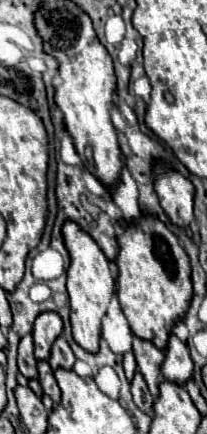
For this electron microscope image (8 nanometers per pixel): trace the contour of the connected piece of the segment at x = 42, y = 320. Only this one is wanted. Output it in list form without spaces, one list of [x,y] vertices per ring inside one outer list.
[[[41,312],[33,324],[33,342],[35,342],[35,358],[47,360],[49,348],[57,336],[61,336],[63,322],[57,312]]]

